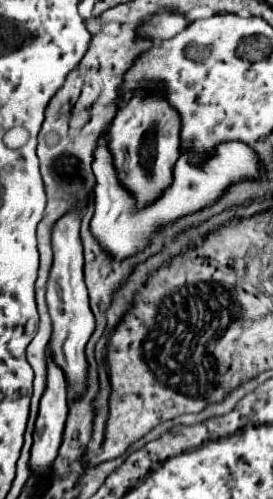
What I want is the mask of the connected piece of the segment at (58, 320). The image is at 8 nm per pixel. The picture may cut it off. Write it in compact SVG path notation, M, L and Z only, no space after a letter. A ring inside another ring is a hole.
M73 209L73 213L65 213L65 217L57 219L53 227L53 265L47 281L47 305L49 315L53 319L53 361L65 371L69 383L69 395L81 395L87 381L87 359L85 345L95 329L95 317L89 309L89 297L83 283L83 245L79 239L79 223L81 209Z

